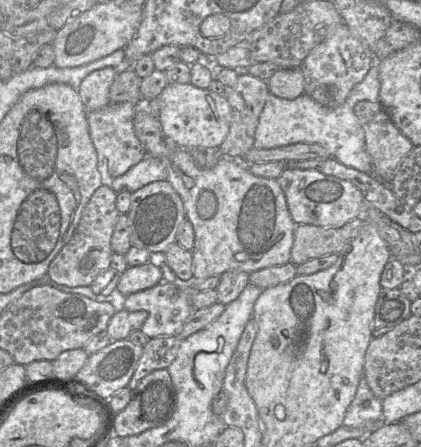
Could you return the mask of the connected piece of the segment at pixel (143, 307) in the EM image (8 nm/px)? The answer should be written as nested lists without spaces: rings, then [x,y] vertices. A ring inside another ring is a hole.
[[[160,282],[157,285],[130,294],[121,299],[121,307],[134,312],[146,311],[148,316],[143,323],[140,331],[149,339],[160,336],[178,335],[187,319],[193,313],[193,307],[190,304],[190,292],[197,291],[191,289],[180,289],[174,283]]]

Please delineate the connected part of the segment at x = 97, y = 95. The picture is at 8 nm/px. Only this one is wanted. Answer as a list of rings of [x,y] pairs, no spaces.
[[[105,67],[87,75],[78,89],[78,94],[87,112],[101,109],[111,103],[109,90],[118,68]]]

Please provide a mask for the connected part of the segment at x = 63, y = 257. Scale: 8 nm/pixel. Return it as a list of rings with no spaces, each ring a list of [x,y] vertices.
[[[102,184],[86,204],[80,222],[70,241],[51,261],[47,277],[55,284],[69,287],[90,286],[95,278],[110,268],[113,251],[111,238],[120,212],[116,208],[117,193]]]

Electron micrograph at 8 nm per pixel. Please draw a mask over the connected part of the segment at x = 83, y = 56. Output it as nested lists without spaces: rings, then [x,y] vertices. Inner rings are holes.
[[[113,1],[97,3],[90,10],[66,23],[56,32],[52,42],[54,66],[78,67],[124,49],[132,40],[142,18],[143,7],[120,7]]]

